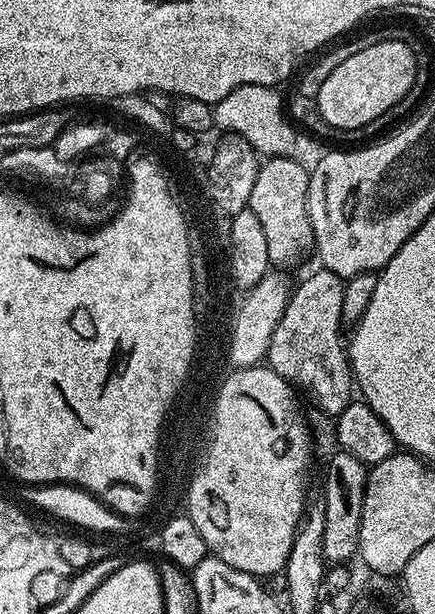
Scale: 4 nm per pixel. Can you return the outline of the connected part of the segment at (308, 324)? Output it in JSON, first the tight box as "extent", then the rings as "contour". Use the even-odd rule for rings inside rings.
{"extent":[265,271,347,419],"contour":[[[316,271],[288,296],[282,317],[270,333],[271,345],[265,361],[271,371],[292,386],[305,387],[314,405],[329,419],[335,419],[346,407],[347,399],[339,393],[326,355],[337,337],[338,327],[341,327],[344,282],[331,271]]]}

